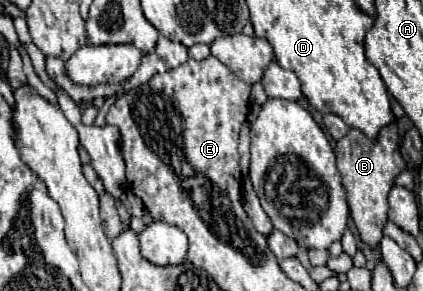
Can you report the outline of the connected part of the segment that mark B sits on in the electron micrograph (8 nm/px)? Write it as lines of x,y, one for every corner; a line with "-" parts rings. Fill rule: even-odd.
390,123
380,129
376,141
370,141
358,129
350,129
336,143
336,165
338,171
342,173
342,185
348,195
348,207
362,241
370,247
378,245
382,239
382,227
388,217
388,205
386,205
388,191
394,185
394,177
406,169
406,163
398,149
398,141
400,141
398,127
396,123

